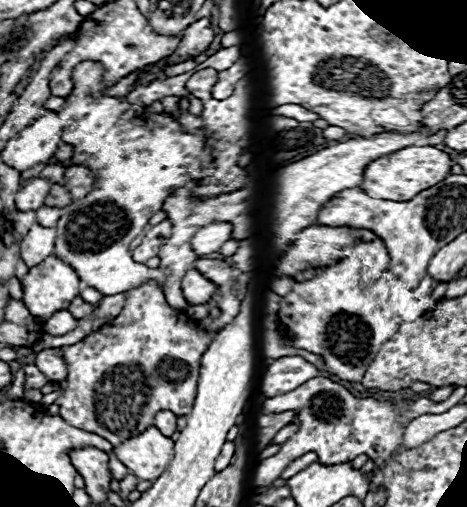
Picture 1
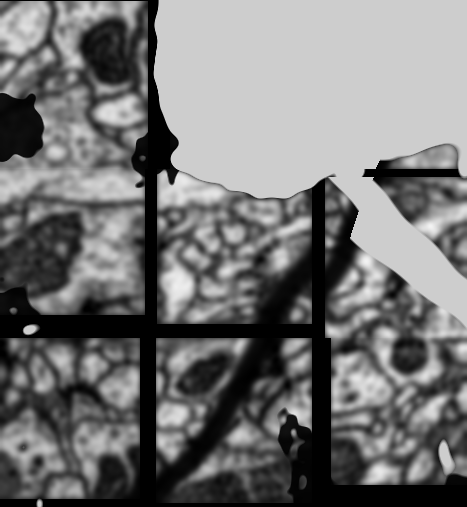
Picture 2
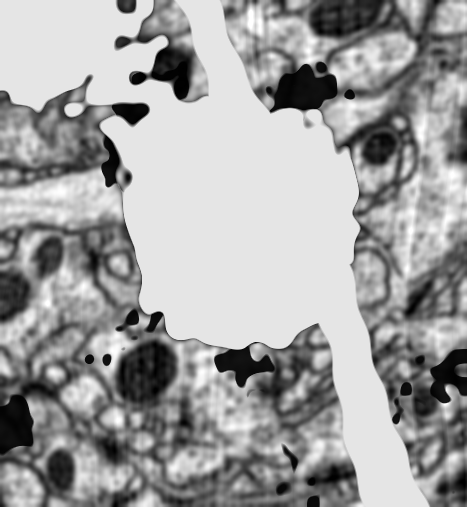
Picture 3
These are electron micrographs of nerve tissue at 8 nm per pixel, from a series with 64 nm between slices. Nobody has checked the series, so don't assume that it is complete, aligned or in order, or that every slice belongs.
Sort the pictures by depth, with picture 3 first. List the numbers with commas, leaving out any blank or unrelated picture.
3, 1, 2

